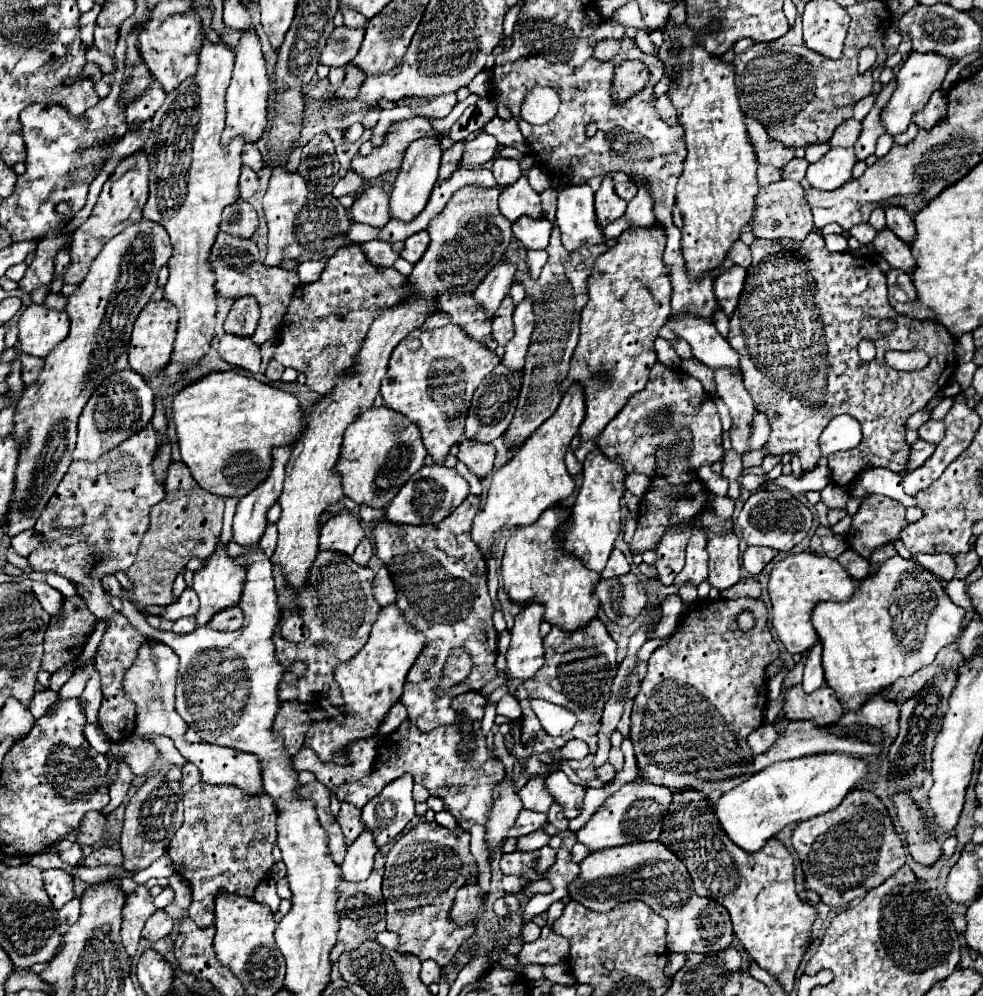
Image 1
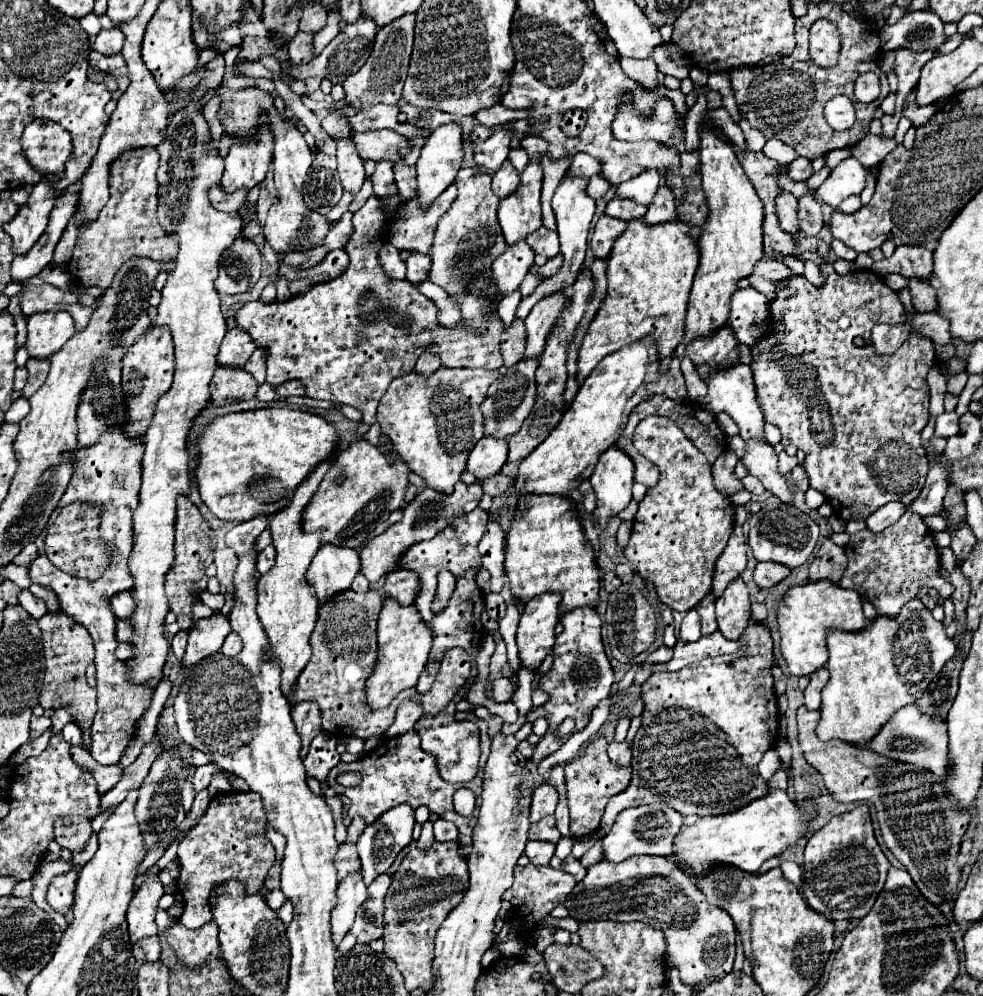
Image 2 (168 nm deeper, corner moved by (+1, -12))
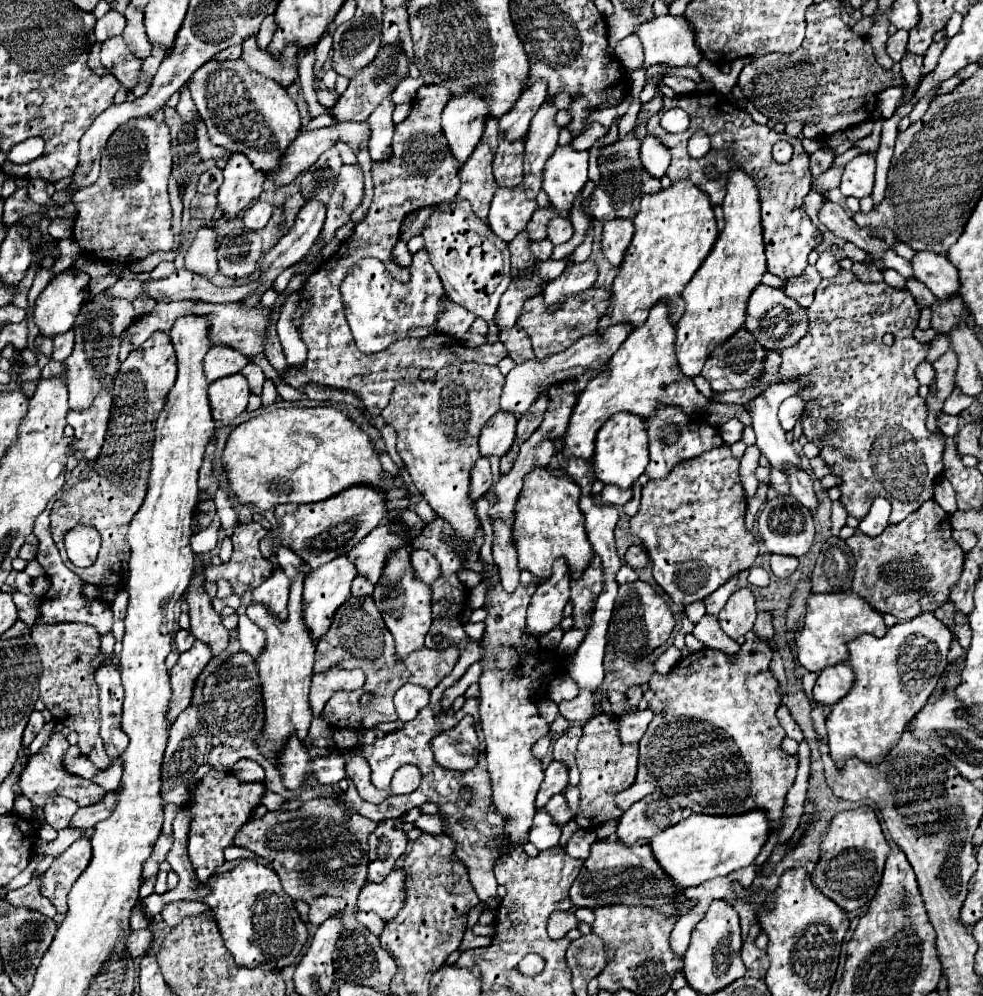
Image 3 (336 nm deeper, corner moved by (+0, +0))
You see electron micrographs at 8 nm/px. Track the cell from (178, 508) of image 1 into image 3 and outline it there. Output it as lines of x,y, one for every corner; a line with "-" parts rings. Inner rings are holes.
197,569
195,577
189,585
189,595
187,595
187,603
191,607
191,611
189,611
191,633
199,641
205,641
205,645
211,647
213,657
221,657
229,643
229,631
223,627
221,617
213,611
211,599
205,593
203,583
205,583
203,571

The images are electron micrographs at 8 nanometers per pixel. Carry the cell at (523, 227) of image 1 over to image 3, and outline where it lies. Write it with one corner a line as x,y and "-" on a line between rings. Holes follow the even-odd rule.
555,217
553,223
549,223
549,235
547,239
553,243
553,245
561,245
561,243
567,243
573,235
573,225
569,219
565,217

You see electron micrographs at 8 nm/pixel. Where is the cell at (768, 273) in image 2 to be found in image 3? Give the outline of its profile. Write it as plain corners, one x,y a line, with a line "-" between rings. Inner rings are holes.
807,265
807,269
789,281
785,281
785,293
793,297
801,307
809,307
815,297
815,289
821,283
821,275
813,265

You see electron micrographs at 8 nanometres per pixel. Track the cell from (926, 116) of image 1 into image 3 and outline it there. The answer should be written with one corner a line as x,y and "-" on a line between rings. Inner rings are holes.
915,53
903,55
901,73
903,73
903,79
909,87
917,87
919,77
921,77
921,67
923,67
923,55
915,55

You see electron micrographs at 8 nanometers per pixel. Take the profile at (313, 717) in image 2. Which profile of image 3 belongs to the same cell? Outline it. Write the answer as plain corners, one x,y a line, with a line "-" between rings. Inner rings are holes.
331,667
325,673
317,673
313,677
311,695
309,695
313,713
319,715
335,691
355,691
361,689
363,683
365,683
365,673
361,673
361,669
347,671
347,669

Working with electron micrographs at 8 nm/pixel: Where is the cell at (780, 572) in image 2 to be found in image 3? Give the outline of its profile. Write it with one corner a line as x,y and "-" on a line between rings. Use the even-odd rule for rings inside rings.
771,555
771,571
777,577
789,577
797,569
799,561
797,557
781,557
781,555

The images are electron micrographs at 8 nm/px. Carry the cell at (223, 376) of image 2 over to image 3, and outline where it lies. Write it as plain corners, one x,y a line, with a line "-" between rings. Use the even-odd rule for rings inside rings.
229,375
217,383
209,385
209,405
213,419
231,425
235,417
239,417
249,401
249,385
245,385
245,377

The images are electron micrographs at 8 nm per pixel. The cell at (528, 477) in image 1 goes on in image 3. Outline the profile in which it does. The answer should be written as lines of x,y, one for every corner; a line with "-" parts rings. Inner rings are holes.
657,303
651,309
649,319
641,327
635,327
635,331
621,345
621,349
617,349
617,353
611,357
611,373
599,373
597,379
593,379
587,385
587,389
579,395
579,403
575,405
575,409
571,413
571,421
569,421
567,433
565,433
565,449
563,449
565,457
575,455
575,457
585,459
585,461
593,459
597,431
603,427
605,421
609,421
611,415
615,415
619,411
635,413
635,415
641,415
641,417
653,417
661,405
675,405
675,407
681,407
687,417
693,419
693,417
697,417
705,411
705,403
707,403
707,409
709,409
709,399
705,399
697,391
693,381
689,381
689,377
685,377
677,369
675,345
673,343
675,343
675,325
669,321
669,309
667,309
665,303

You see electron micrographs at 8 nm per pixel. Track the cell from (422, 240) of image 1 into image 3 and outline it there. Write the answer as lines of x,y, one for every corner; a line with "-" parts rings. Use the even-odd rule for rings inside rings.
425,249
413,255
413,263
409,269
411,269
411,279
407,283
396,281
383,262
373,257
357,261
347,271
341,283
341,299
355,343
363,353
379,353
387,349
393,341
405,339
409,329
431,327
437,321
441,313
439,301
445,297
445,291

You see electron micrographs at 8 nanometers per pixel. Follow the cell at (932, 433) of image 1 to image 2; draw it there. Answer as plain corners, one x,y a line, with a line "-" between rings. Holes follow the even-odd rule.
942,413
940,417
936,417
936,425
934,425
934,435
936,437
952,437
956,435
958,429
958,415
956,413

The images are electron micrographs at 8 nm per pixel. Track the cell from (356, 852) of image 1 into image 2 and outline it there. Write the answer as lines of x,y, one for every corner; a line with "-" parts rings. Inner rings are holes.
356,871
340,881
338,905
336,905
336,913
332,913
332,935
336,937
336,945
352,927
356,909
364,903
366,897
368,897
368,891
362,879
362,871

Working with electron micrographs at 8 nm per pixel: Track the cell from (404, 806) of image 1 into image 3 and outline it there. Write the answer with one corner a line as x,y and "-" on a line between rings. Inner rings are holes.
401,819
381,821
369,835
369,881
381,883
393,869
397,859
405,853
407,835
401,829

